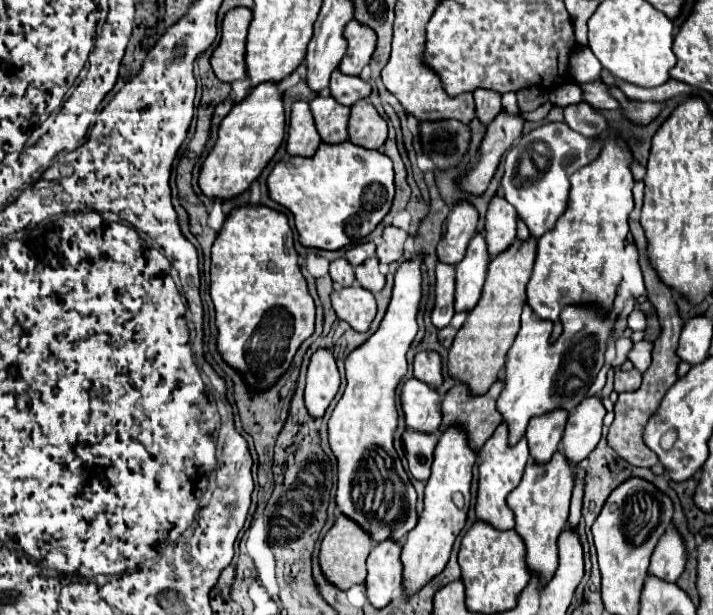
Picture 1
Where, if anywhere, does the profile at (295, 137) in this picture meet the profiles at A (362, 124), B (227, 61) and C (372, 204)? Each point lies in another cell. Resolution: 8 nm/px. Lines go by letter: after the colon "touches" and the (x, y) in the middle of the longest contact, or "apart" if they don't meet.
A: apart
B: apart
C: touches (304, 156)

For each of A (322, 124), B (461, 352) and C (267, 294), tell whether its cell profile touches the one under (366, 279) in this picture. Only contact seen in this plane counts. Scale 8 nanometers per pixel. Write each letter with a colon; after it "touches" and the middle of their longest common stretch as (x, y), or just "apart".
A: apart
B: apart
C: apart

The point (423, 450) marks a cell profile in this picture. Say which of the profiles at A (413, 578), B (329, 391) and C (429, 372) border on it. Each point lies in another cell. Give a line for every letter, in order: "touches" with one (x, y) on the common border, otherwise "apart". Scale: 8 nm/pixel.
A: touches (433, 458)
B: apart
C: apart

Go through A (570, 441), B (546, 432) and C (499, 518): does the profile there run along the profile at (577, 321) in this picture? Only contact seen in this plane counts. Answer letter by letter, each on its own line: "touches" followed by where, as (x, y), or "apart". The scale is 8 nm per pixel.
A: touches (578, 405)
B: touches (544, 414)
C: touches (508, 434)

